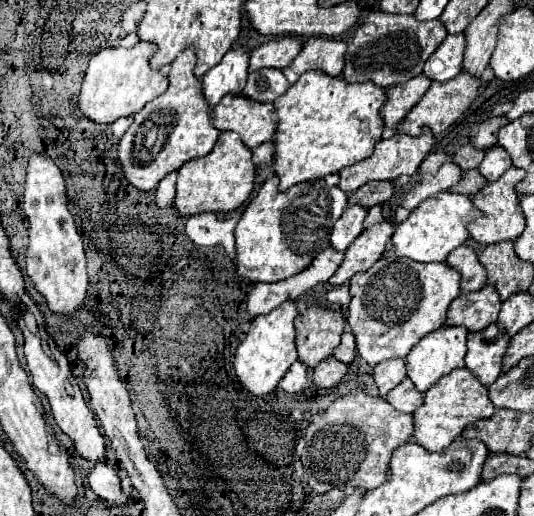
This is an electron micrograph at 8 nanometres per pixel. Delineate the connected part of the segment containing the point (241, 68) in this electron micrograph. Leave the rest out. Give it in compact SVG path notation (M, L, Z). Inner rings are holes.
M233 46L223 60L213 66L203 78L203 92L209 104L219 104L225 94L241 94L249 74L249 50Z

